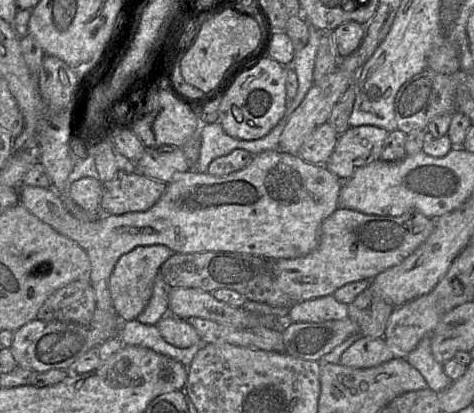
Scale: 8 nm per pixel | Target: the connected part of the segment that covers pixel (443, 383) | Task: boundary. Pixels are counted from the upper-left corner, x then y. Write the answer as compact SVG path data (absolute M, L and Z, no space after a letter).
M431 334L424 336L405 359L423 376L428 388L436 393L445 390L453 382L444 373L443 364L437 362L433 357Z

